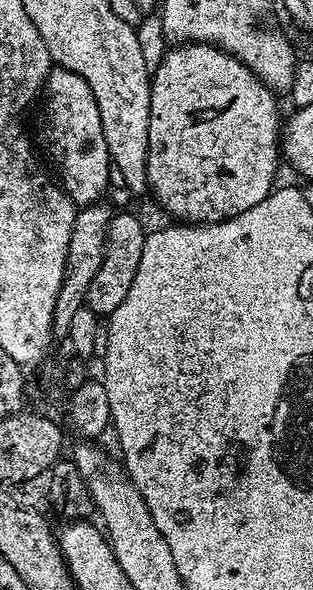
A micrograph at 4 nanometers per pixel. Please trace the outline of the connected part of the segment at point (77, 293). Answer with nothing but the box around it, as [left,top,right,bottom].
[52,202,111,336]

